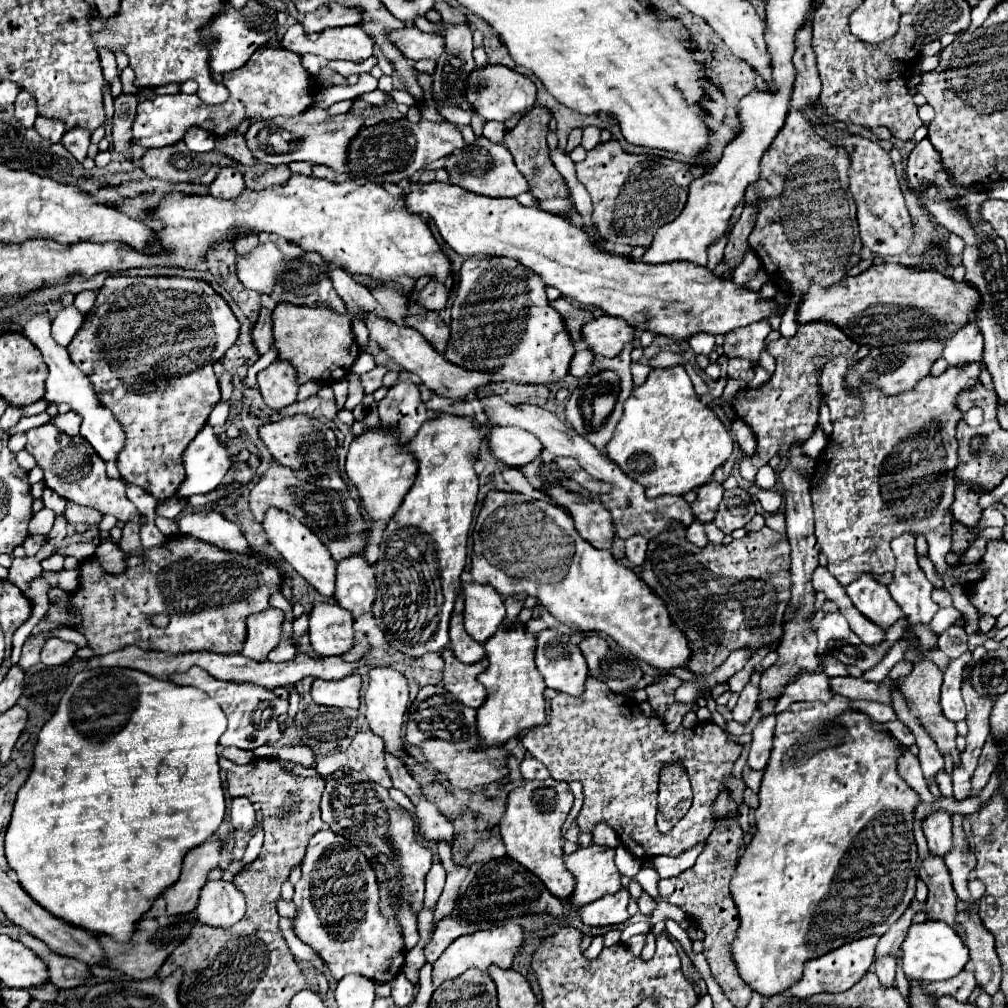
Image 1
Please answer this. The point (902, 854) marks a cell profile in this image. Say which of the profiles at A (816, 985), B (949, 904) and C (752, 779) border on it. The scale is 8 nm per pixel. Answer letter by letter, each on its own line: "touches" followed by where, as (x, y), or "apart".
A: touches (827, 953)
B: touches (917, 870)
C: touches (761, 781)

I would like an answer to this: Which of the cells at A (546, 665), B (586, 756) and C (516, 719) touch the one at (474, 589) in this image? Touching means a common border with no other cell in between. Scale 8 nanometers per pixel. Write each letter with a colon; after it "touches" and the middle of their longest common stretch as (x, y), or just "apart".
A: apart
B: apart
C: touches (492, 635)

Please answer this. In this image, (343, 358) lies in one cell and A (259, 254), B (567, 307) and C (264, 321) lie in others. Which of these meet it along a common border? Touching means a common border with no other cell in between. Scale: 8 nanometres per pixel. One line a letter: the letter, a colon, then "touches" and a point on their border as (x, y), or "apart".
A: touches (315, 306)
B: apart
C: touches (272, 327)

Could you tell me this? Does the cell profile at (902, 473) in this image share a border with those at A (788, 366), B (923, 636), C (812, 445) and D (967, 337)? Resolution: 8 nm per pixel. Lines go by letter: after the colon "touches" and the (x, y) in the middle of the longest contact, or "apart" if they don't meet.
A: touches (827, 361)
B: touches (896, 537)
C: touches (823, 449)
D: touches (965, 363)

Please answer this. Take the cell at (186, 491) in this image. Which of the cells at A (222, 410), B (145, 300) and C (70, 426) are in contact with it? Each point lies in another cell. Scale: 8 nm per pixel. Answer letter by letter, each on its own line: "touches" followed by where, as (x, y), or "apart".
A: touches (212, 427)
B: touches (182, 457)
C: apart

